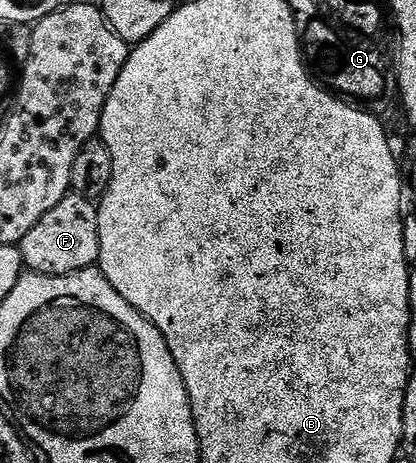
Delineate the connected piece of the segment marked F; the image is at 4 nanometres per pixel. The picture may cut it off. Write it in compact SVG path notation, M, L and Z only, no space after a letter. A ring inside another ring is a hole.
M70 193L19 244L21 261L26 271L34 274L46 274L56 278L64 278L80 270L96 267L101 260L99 252L99 216L98 203L91 198L84 198Z

